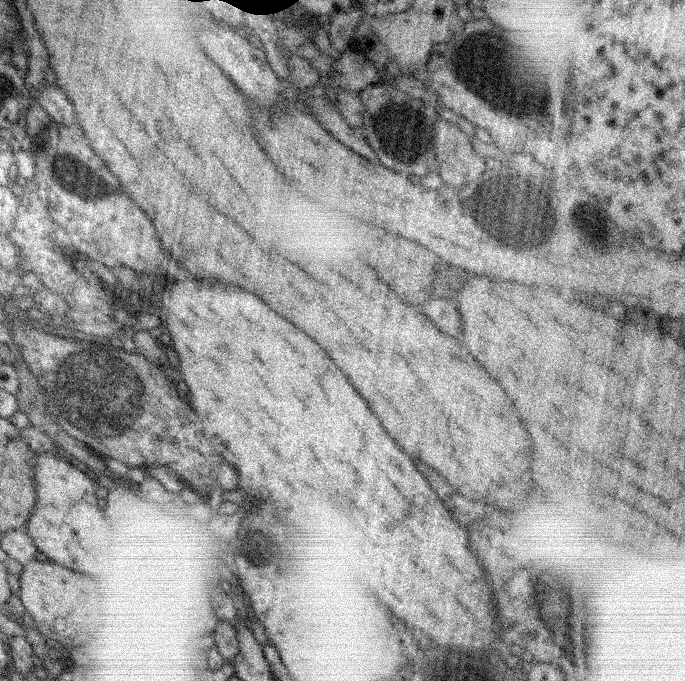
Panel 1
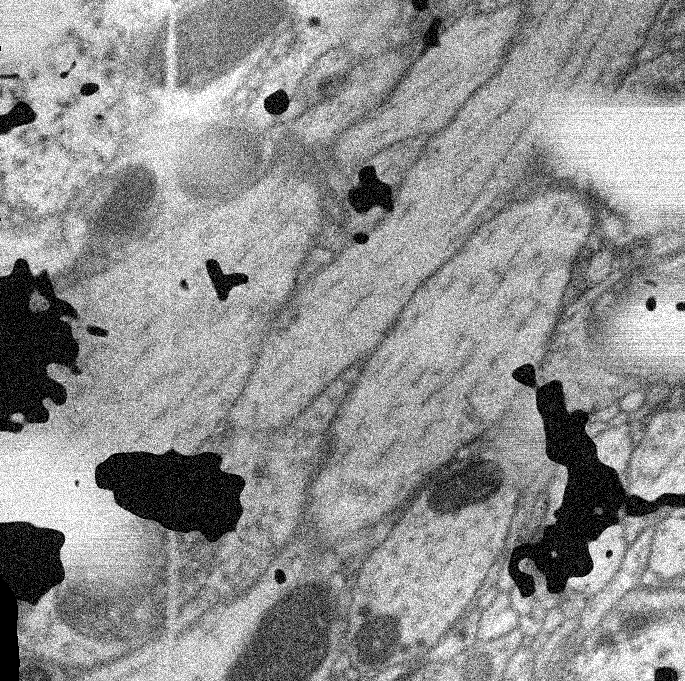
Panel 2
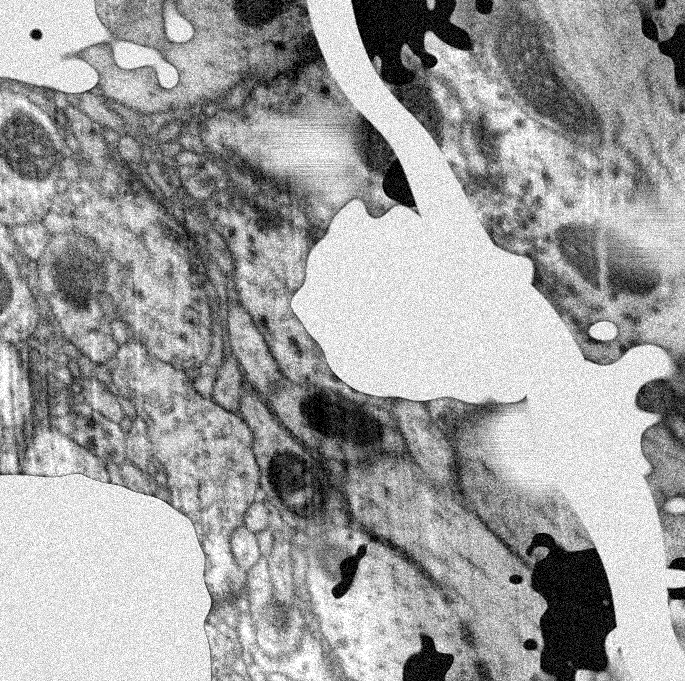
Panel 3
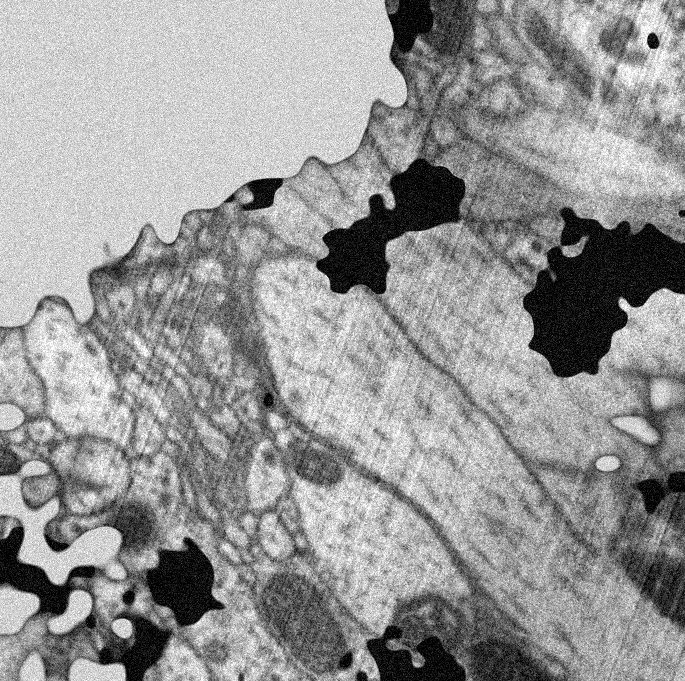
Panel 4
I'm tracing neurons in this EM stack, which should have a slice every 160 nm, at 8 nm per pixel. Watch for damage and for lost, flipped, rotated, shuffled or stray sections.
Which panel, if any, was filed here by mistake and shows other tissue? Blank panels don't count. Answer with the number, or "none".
none

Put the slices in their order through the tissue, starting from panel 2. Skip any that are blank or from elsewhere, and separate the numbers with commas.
2, 1, 4, 3

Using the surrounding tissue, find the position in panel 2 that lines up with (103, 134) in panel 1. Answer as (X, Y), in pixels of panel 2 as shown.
(624, 66)

